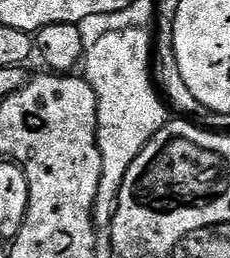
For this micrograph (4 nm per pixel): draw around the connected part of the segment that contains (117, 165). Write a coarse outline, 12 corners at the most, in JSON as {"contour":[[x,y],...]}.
{"contour":[[153,38],[88,45],[99,105],[95,224],[111,228],[129,164],[168,122]]}

